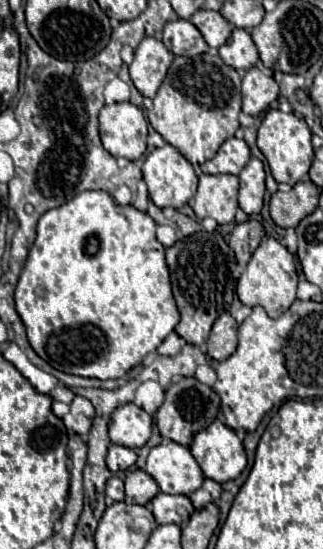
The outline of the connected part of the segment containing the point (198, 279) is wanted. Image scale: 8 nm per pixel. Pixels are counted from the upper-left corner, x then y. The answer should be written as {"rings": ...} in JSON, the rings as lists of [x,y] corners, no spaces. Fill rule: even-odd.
{"rings":[[[200,231],[190,237],[184,237],[182,241],[176,241],[172,247],[168,247],[166,249],[166,263],[170,269],[172,293],[174,293],[180,317],[182,317],[174,331],[186,343],[204,349],[214,319],[224,311],[222,295],[228,287],[234,289],[232,269],[236,265],[236,259],[232,257],[230,247],[220,237],[220,233]]]}

